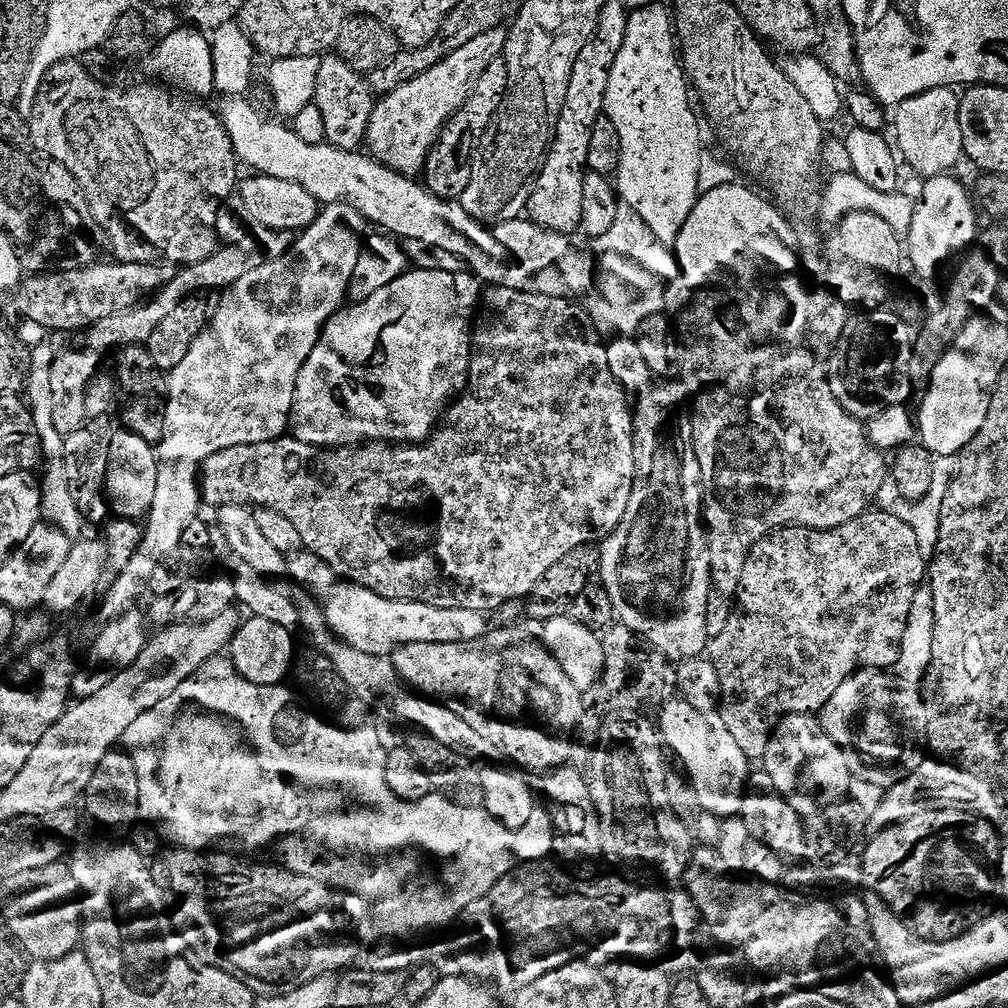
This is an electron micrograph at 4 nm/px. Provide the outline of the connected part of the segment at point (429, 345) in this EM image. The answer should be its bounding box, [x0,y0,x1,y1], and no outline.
[291,270,481,448]

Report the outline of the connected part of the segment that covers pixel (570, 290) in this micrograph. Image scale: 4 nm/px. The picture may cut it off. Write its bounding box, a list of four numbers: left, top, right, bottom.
[218,98,594,298]

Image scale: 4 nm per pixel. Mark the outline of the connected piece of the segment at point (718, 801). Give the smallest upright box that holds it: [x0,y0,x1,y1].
[658,698,750,818]

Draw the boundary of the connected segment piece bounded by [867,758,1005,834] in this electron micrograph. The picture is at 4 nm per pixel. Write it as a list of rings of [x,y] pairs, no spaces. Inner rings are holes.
[[[926,758],[910,778],[898,782],[887,789],[878,802],[878,810],[868,813],[867,831],[875,834],[910,818],[916,812],[929,808],[957,808],[963,812],[972,812],[984,820],[1000,822],[1005,819],[1004,804],[996,793],[996,788],[987,780],[987,775],[969,770],[961,765],[945,762],[939,758]]]

